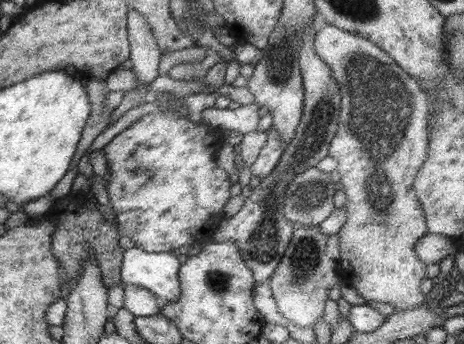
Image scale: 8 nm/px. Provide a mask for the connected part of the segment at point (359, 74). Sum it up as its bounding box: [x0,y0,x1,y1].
[314,24,430,312]

